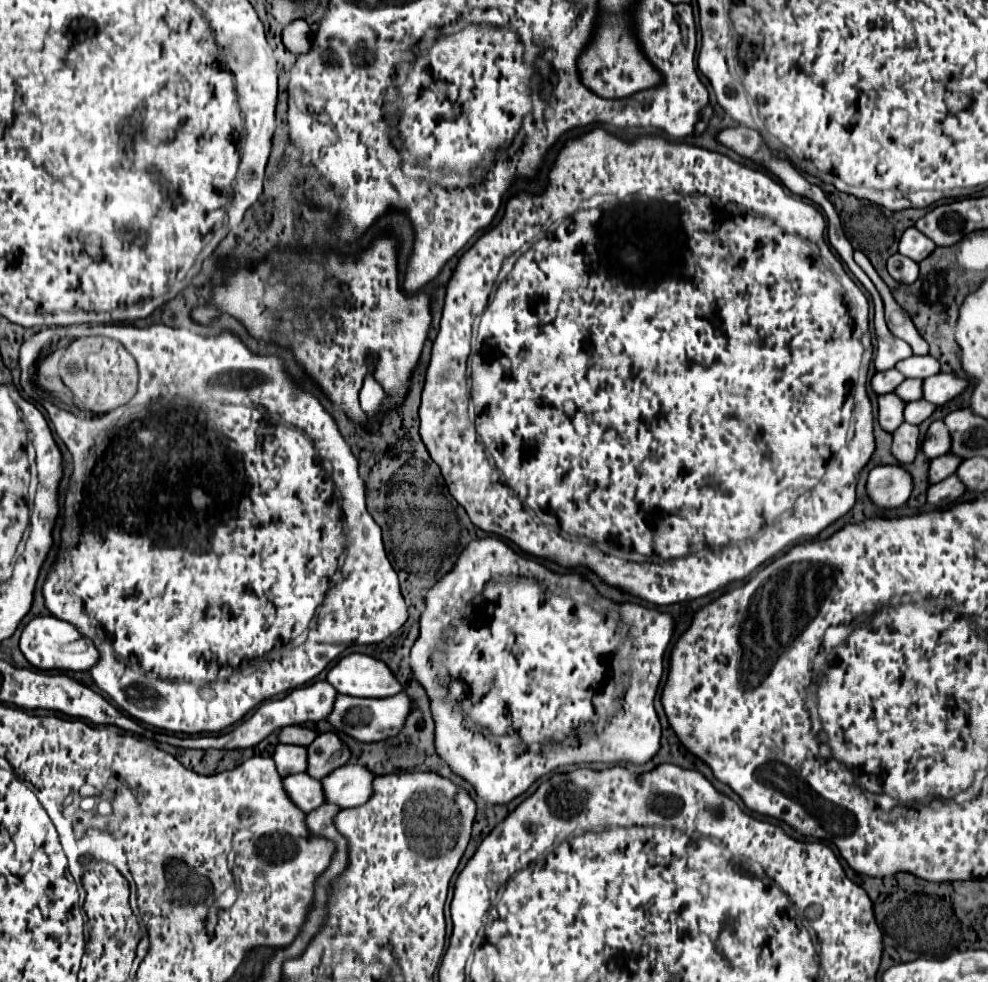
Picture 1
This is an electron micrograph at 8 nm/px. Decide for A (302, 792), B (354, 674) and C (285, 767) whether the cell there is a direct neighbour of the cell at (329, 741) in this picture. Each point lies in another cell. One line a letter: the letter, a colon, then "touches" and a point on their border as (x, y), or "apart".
A: touches (312, 777)
B: apart
C: touches (307, 759)

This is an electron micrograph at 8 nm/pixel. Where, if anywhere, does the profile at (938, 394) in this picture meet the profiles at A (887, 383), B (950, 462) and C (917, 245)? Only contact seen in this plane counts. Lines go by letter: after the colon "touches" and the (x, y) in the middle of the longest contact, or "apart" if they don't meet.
A: apart
B: apart
C: apart

